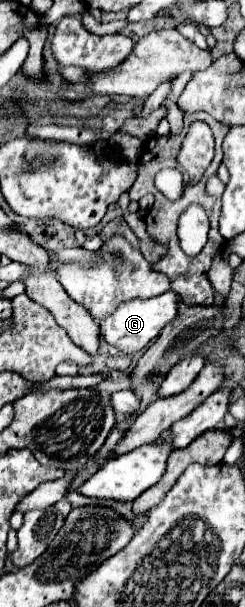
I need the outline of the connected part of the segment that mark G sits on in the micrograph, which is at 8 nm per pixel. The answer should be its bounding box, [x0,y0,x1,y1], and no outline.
[100,291,180,355]

